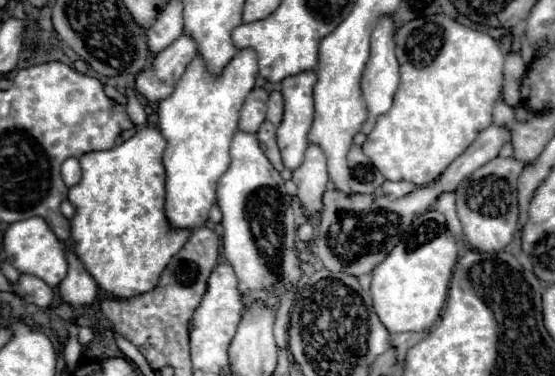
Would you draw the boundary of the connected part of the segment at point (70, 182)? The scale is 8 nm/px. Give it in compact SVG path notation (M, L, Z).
M67 159L61 167L61 175L63 175L63 181L67 187L73 187L79 183L81 179L81 167L79 167L79 161L77 159Z

